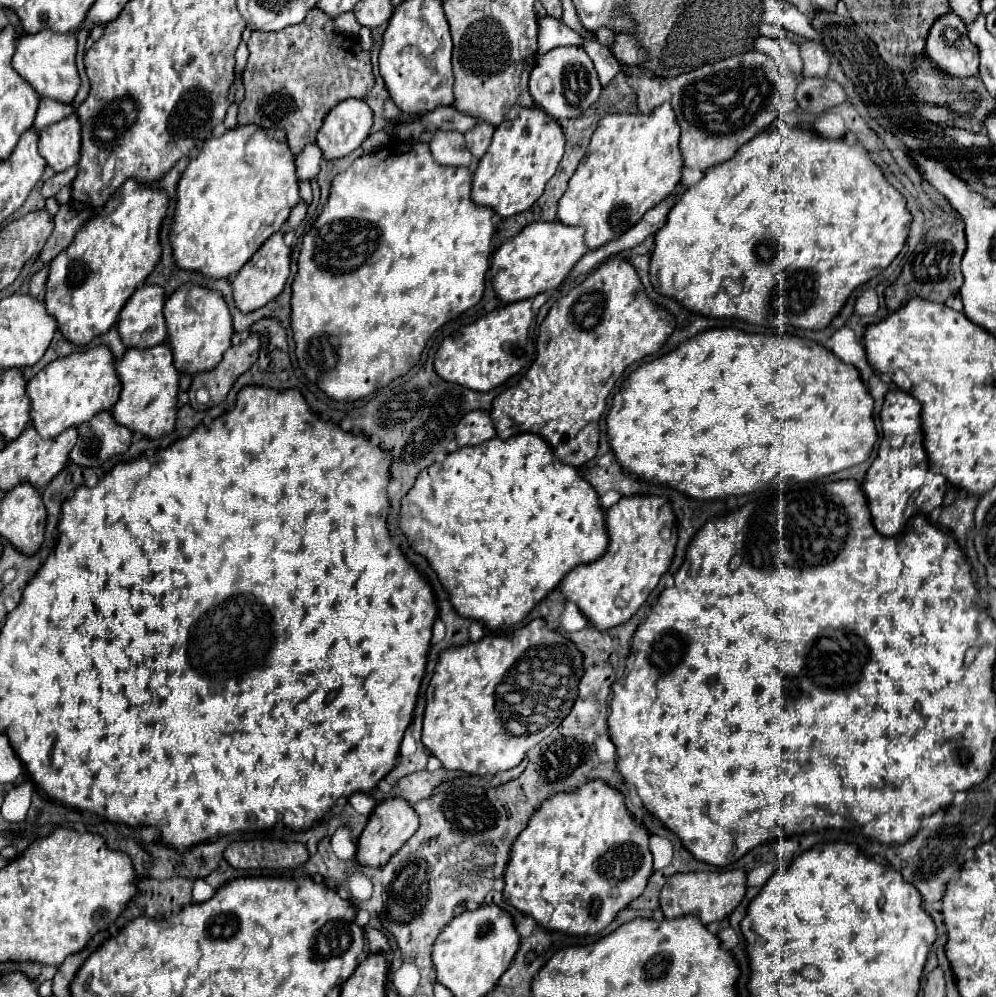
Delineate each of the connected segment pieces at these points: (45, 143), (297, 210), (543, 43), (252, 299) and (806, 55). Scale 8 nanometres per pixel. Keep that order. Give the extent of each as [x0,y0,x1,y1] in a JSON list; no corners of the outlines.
[[39,113,81,171],[289,201,307,229],[537,17,585,57],[231,231,289,313],[793,35,829,77]]

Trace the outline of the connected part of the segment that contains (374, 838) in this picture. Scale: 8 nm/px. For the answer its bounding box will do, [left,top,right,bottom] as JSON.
[355,797,419,867]

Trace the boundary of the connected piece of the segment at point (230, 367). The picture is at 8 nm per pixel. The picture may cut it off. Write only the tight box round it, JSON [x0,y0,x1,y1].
[191,333,261,409]

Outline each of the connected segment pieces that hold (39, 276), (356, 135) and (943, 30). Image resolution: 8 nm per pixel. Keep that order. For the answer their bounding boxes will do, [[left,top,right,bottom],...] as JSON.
[[31,267,49,297],[317,99,373,159],[927,13,979,77]]

